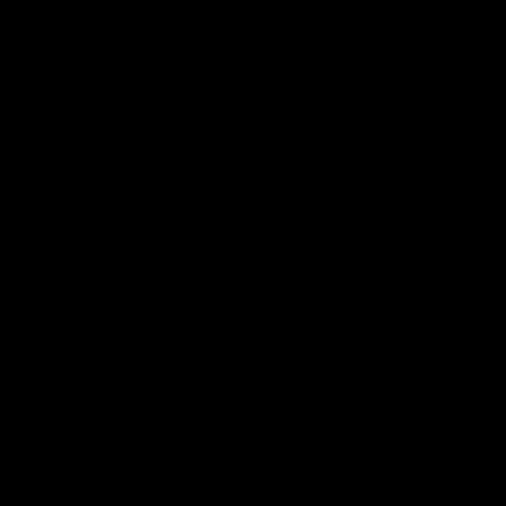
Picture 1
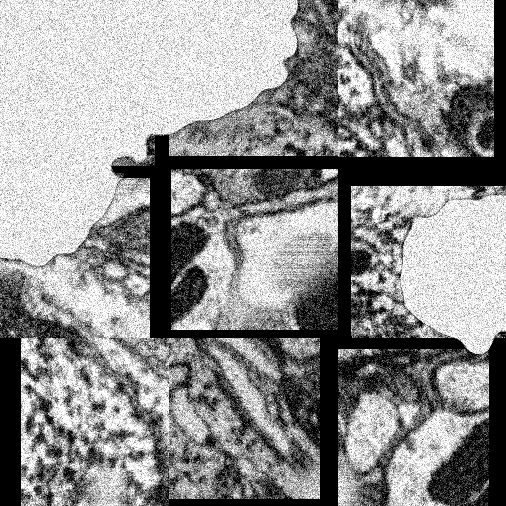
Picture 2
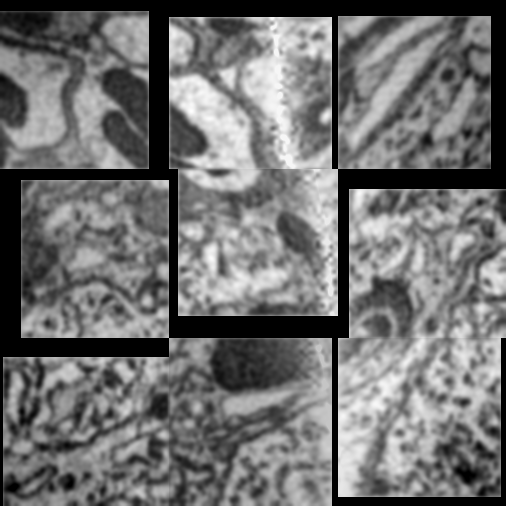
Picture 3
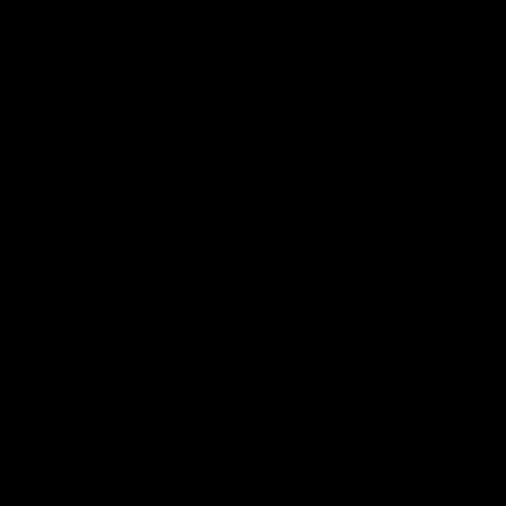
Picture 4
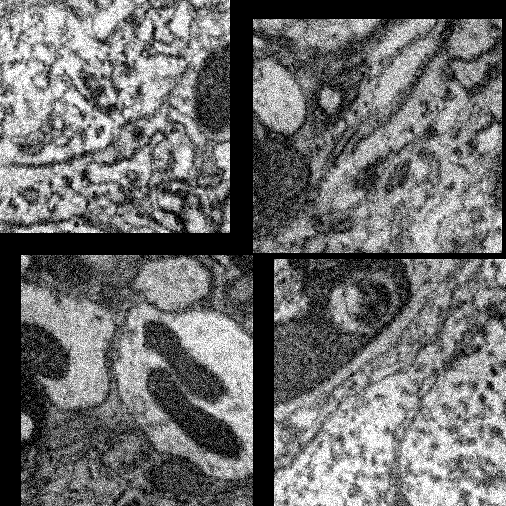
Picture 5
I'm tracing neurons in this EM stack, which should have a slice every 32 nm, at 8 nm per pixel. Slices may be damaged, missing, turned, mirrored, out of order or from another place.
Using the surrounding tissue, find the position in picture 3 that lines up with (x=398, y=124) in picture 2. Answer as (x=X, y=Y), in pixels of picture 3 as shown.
(x=457, y=306)

